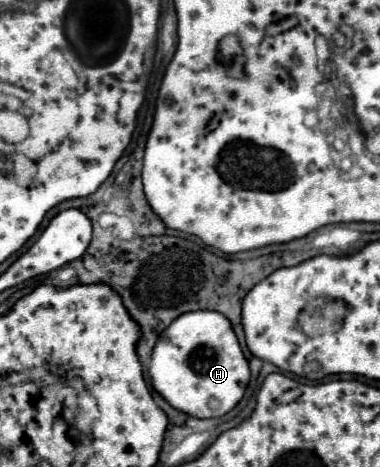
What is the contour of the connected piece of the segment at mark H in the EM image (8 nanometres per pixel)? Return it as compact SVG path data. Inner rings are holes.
M191 311L189 315L177 317L165 329L165 335L161 335L161 339L157 341L157 347L153 349L153 355L151 355L149 377L151 377L153 389L161 393L171 407L191 417L221 417L229 413L245 395L245 389L249 383L249 363L225 315L217 311Z

